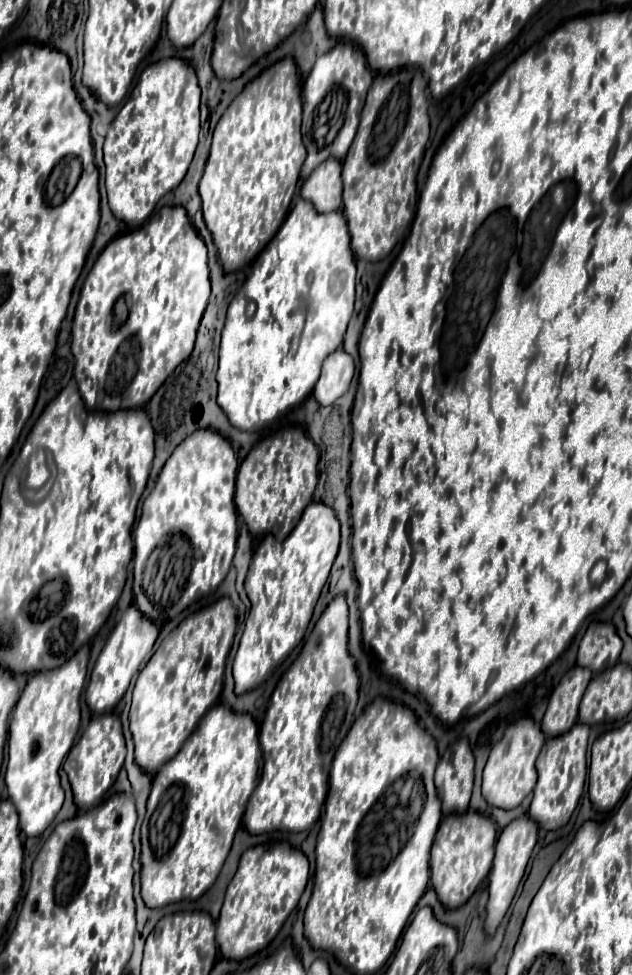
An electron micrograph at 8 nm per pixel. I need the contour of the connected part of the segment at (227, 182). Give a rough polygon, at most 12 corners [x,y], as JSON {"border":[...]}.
{"border":[[292,59],[218,121],[200,197],[224,273],[284,223],[304,163]]}

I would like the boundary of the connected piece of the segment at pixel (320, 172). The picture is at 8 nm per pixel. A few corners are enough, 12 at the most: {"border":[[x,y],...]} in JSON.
{"border":[[328,159],[300,189],[318,213],[342,209],[342,163]]}

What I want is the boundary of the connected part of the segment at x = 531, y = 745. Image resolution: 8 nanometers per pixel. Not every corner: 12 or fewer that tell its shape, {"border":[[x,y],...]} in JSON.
{"border":[[540,725],[504,731],[484,767],[482,795],[514,809],[536,785]]}

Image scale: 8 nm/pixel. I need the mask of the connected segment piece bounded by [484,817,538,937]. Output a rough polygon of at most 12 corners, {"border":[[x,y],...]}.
{"border":[[514,819],[498,837],[488,877],[492,937],[526,873],[538,825]]}

